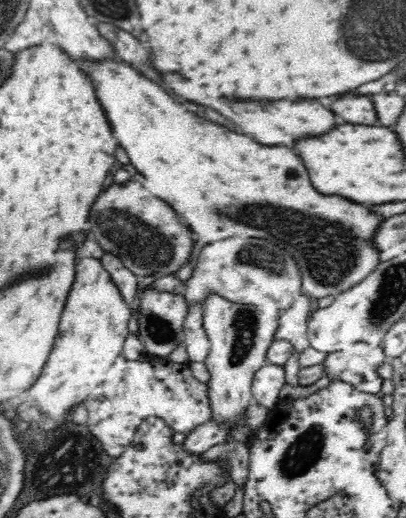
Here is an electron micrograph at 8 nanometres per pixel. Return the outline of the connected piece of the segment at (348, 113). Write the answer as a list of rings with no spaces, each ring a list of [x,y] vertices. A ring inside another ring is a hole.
[[[370,96],[340,98],[340,100],[332,102],[330,110],[334,110],[336,116],[340,116],[344,122],[350,122],[350,124],[372,126],[376,122],[374,104],[372,104]]]

